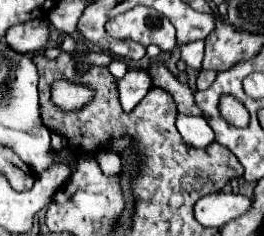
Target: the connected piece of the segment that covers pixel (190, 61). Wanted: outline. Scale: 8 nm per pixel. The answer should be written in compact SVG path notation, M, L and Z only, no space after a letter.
M194 41L194 43L182 45L182 47L180 47L180 55L182 55L182 61L184 61L188 67L200 69L200 65L202 65L202 55L204 55L204 41Z

